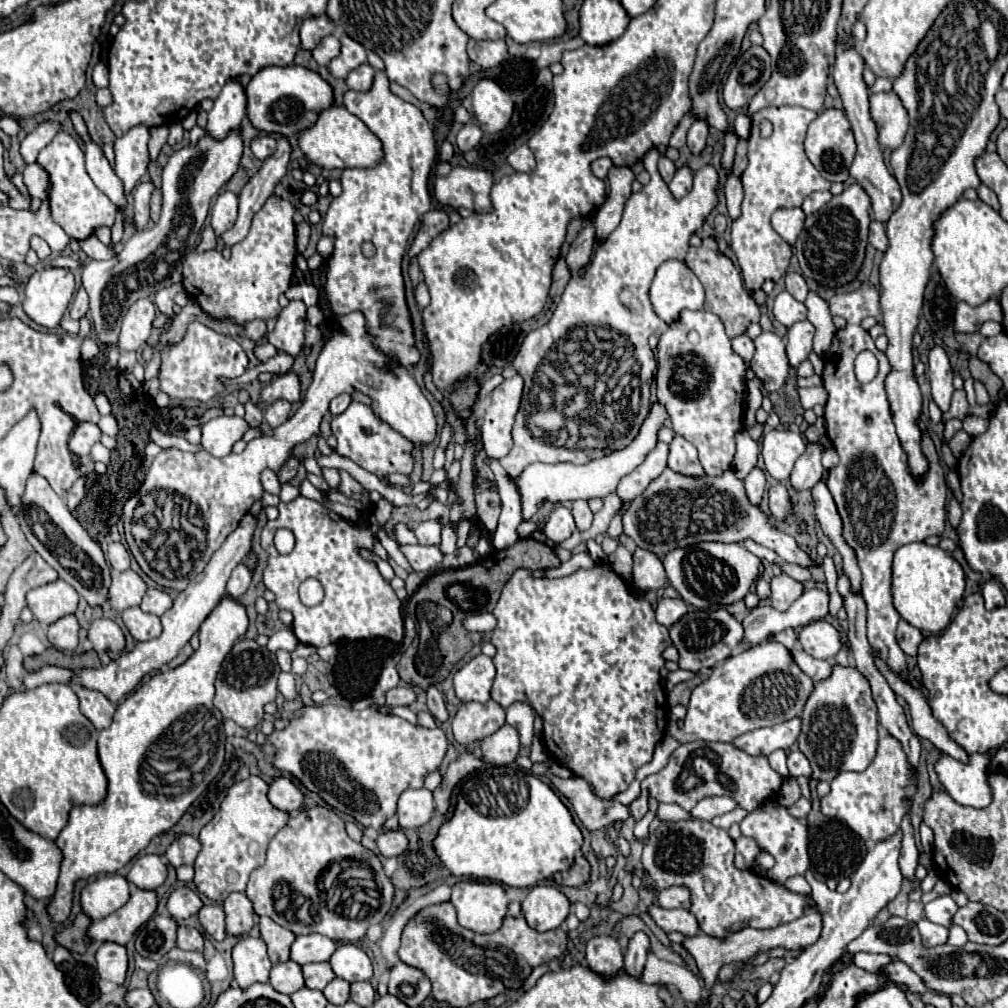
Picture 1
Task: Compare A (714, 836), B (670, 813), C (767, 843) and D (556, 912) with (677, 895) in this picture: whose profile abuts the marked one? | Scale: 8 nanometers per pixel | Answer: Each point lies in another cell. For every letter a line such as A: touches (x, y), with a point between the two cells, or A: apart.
A: touches (681, 886)
B: apart
C: apart
D: apart

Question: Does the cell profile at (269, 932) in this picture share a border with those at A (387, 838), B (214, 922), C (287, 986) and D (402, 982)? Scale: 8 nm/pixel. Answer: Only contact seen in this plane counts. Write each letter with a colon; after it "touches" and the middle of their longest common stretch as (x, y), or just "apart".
A: apart
B: apart
C: touches (280, 962)
D: apart

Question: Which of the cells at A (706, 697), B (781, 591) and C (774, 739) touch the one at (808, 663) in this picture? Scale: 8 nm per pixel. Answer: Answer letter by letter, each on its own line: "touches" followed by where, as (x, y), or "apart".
A: touches (801, 668)
B: apart
C: apart

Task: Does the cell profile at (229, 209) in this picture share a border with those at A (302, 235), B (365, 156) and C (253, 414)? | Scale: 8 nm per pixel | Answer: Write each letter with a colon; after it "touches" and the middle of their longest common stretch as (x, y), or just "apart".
A: apart
B: apart
C: apart

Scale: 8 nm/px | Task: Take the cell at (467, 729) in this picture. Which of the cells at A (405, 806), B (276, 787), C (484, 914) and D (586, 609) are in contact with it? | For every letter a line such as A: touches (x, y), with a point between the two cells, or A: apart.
A: apart
B: apart
C: apart
D: touches (498, 703)

